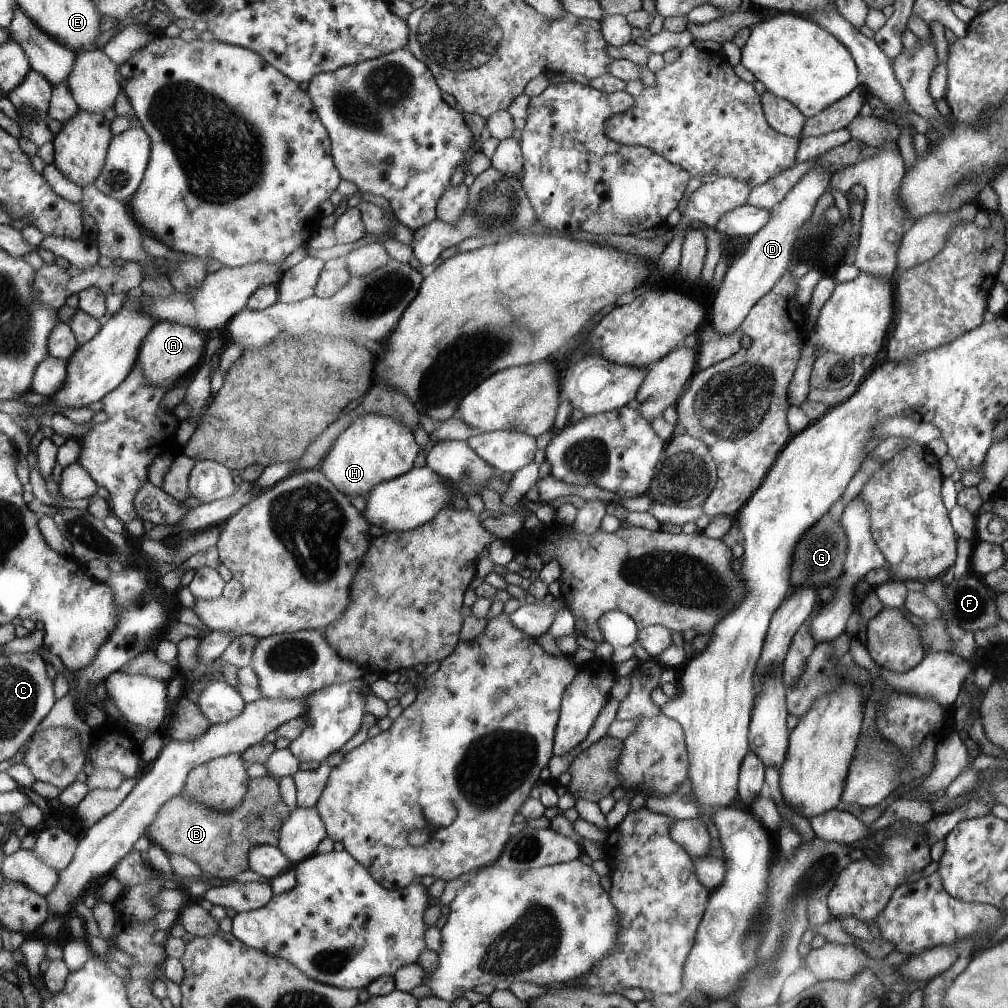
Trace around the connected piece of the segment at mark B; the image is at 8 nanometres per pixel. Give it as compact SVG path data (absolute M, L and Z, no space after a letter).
M268 775L253 778L249 782L248 794L234 811L213 811L201 803L191 801L184 792L173 796L160 807L155 821L148 827L146 836L151 844L160 845L166 854L182 854L193 860L203 872L209 873L212 877L232 879L235 874L249 868L250 850L258 845L278 847L281 826L289 820L291 814L292 810L281 794L279 779Z

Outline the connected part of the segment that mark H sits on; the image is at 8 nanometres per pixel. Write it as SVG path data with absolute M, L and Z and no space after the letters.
M368 413L354 420L344 432L339 434L318 468L348 498L362 496L367 499L376 485L412 470L418 452L420 448L408 424L386 415Z

